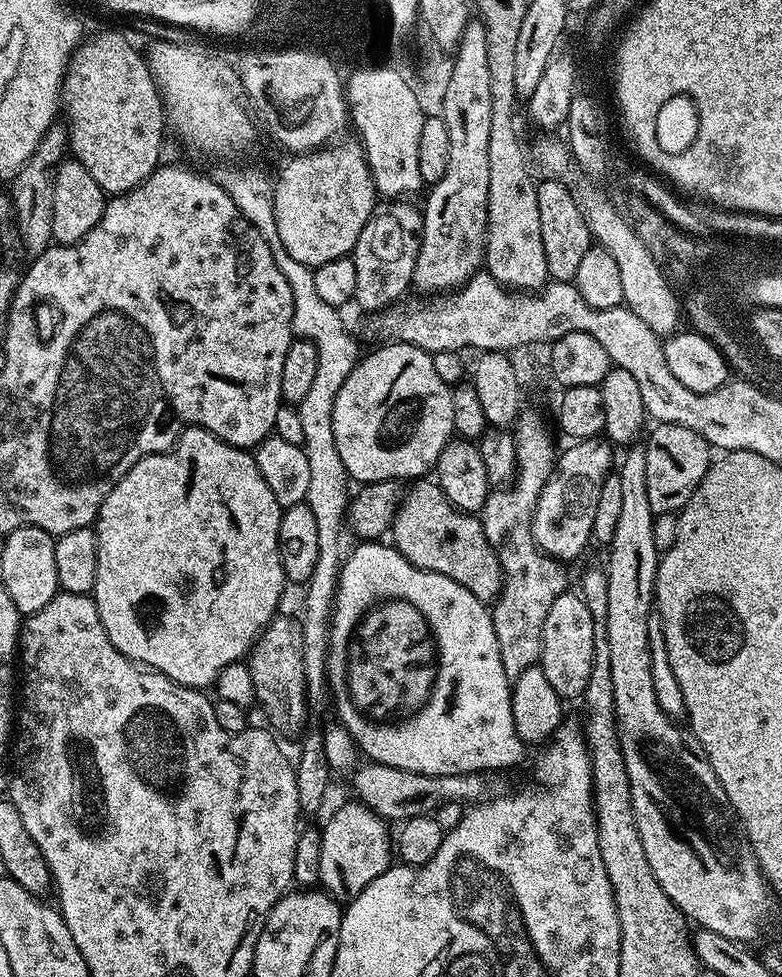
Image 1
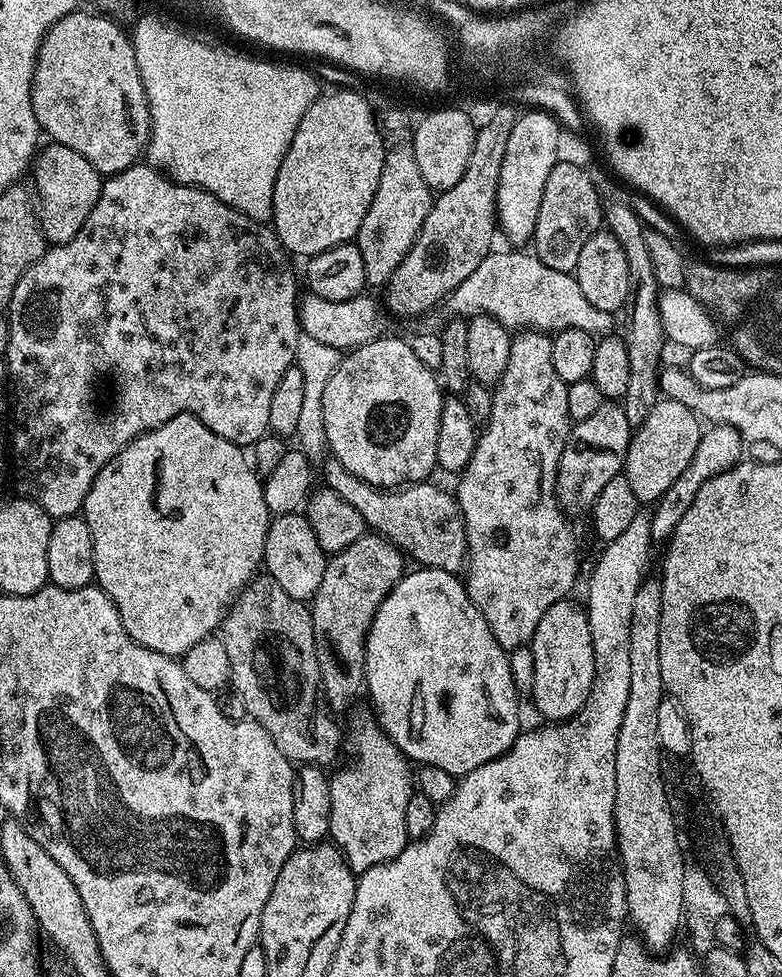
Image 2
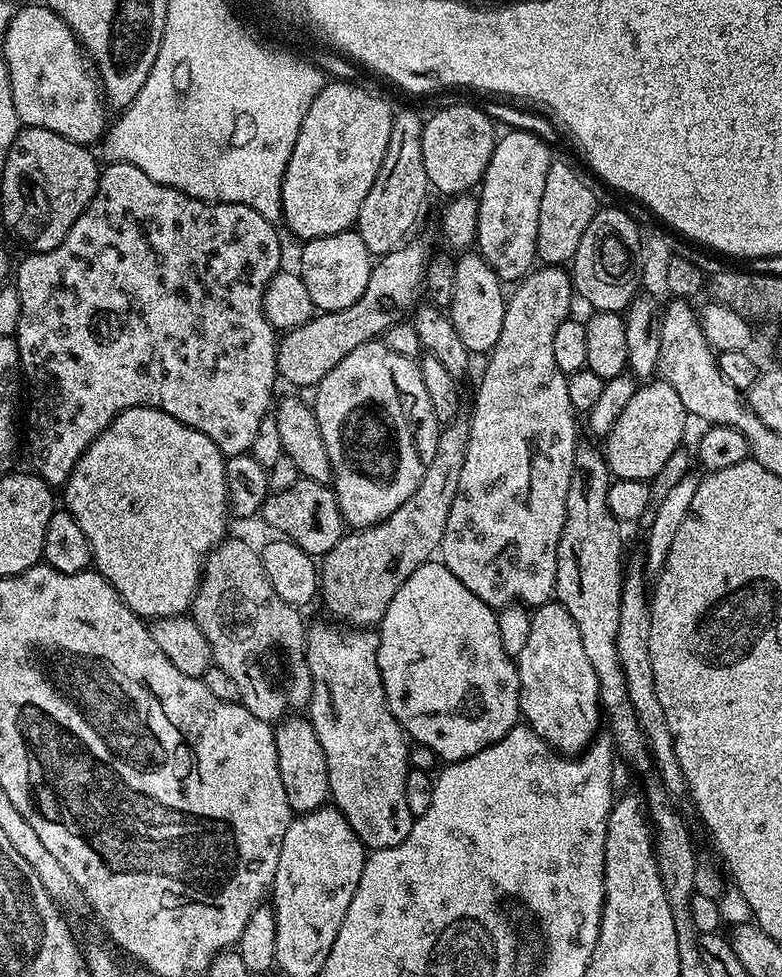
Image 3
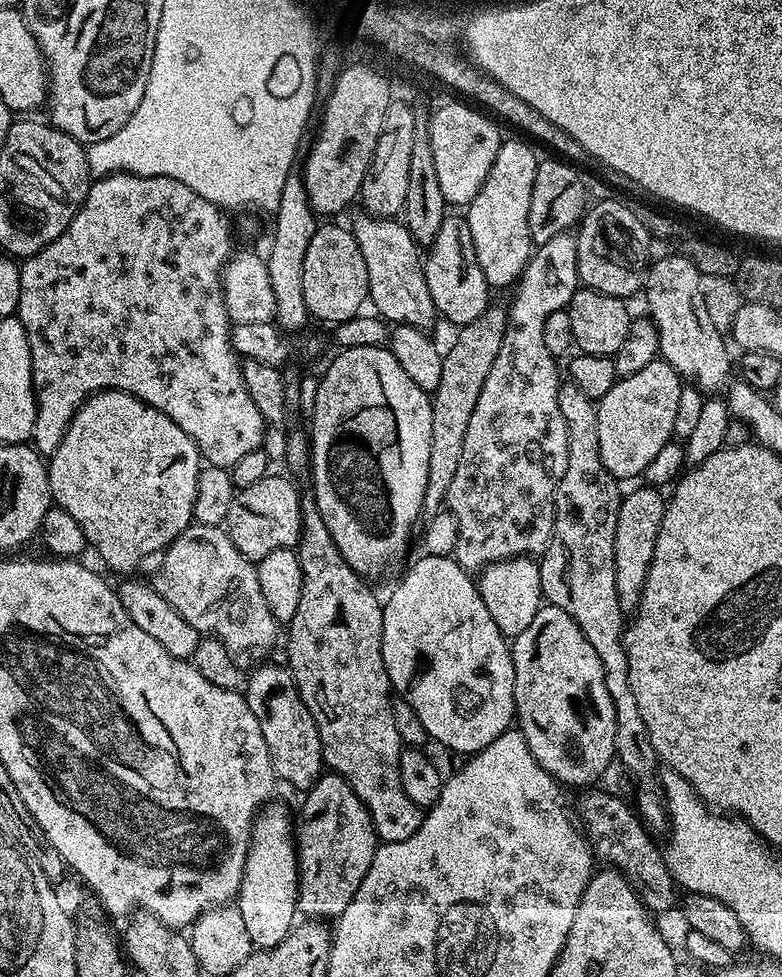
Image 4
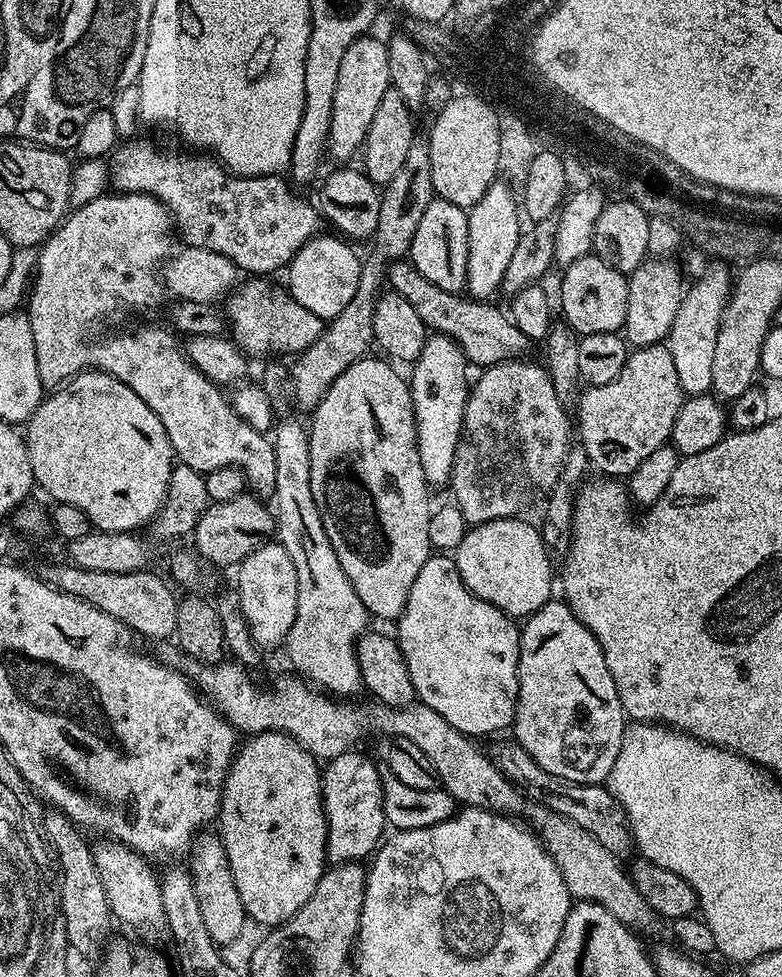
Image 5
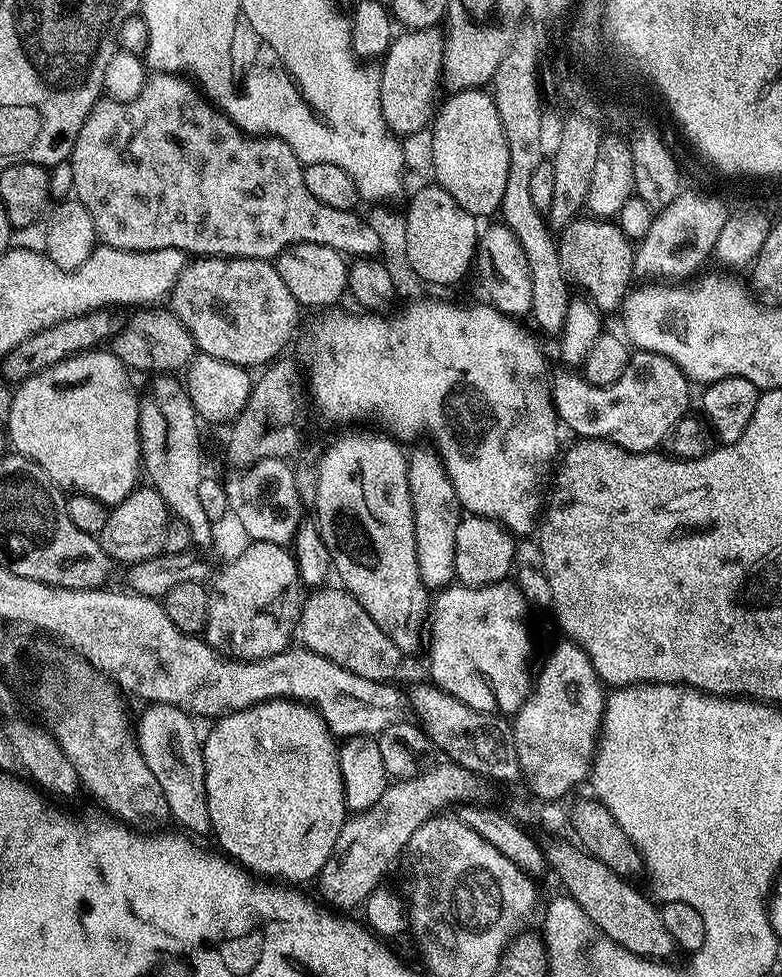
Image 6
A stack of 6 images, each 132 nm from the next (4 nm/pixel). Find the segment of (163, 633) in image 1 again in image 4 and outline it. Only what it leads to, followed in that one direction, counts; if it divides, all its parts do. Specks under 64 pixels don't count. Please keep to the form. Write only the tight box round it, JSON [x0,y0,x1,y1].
[47,390,202,574]

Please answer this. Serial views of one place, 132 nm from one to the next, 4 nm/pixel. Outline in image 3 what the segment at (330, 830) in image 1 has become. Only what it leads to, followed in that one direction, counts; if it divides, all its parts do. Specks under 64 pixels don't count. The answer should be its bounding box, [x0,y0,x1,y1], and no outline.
[306,623,414,849]

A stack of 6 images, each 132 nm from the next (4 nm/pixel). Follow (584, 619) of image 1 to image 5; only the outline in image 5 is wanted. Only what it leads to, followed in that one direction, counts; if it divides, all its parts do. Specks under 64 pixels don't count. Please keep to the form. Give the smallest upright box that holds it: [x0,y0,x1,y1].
[515,599,626,784]

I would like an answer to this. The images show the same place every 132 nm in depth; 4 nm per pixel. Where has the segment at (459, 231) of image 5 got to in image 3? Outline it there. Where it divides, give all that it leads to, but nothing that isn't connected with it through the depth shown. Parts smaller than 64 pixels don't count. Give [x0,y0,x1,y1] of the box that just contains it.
[446,250,506,354]

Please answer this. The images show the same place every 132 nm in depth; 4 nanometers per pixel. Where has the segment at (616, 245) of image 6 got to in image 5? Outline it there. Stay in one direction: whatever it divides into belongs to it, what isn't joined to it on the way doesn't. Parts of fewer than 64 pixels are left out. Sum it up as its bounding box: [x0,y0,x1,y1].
[558,254,630,337]

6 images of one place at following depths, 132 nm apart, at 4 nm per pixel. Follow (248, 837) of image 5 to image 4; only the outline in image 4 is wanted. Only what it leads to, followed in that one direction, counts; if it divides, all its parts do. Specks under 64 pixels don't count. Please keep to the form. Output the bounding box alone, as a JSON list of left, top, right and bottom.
[234,803,300,949]

